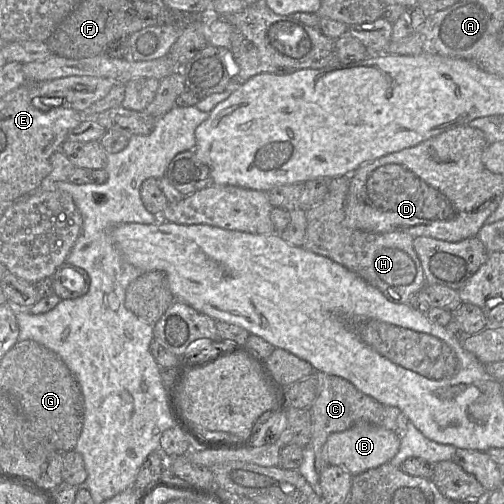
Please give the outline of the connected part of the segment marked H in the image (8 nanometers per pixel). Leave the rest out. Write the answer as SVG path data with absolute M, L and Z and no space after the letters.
M338 176L329 181L329 191L326 197L318 205L306 210L307 229L303 247L331 259L357 274L381 291L388 300L394 303L408 304L410 297L414 293L424 290L427 285L422 264L414 250L414 237L401 231L375 233L346 227L344 225L344 206L349 190L349 176Z

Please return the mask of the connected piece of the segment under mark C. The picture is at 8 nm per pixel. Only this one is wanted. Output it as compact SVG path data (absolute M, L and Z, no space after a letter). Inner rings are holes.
M316 372L316 377L319 381L319 394L309 408L312 424L310 445L315 453L315 470L319 474L330 465L322 456L322 448L332 433L347 430L358 423L369 423L391 430L401 438L405 434L409 420L399 408L378 402L342 377L324 372Z

